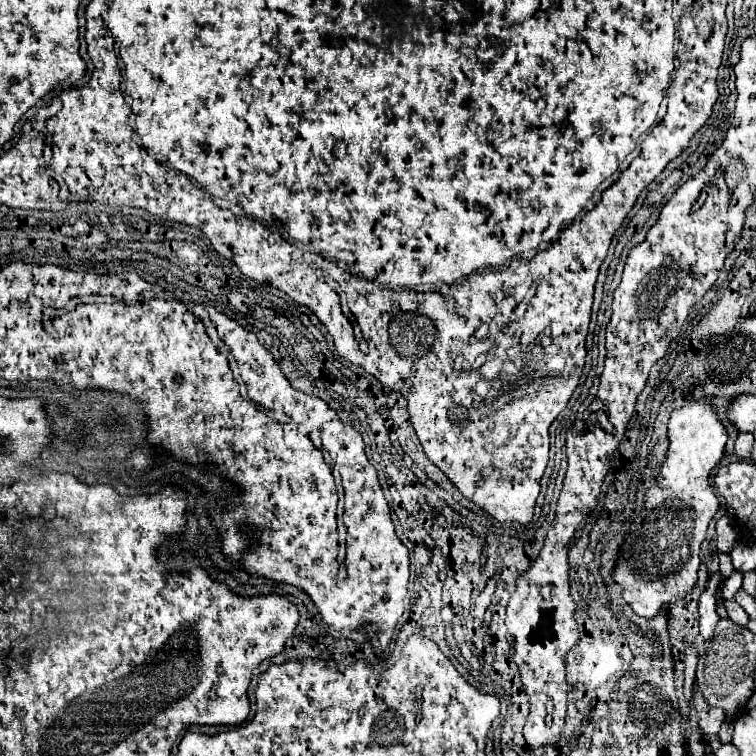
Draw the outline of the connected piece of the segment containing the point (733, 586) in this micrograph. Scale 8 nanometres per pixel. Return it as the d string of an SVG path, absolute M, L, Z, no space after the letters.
M732 571L732 574L724 583L722 587L722 597L724 599L734 599L734 593L742 589L742 573Z

